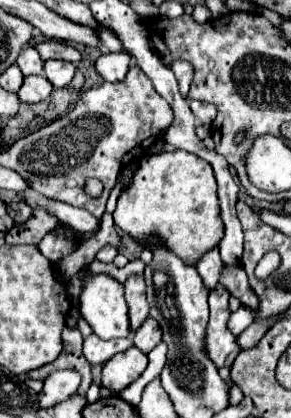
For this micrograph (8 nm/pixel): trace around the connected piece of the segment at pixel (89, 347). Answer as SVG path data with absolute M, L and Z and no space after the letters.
M89 335L83 341L83 355L91 365L105 365L113 355L127 351L129 347L133 347L133 341L129 337L125 339L109 339L103 341L97 335Z

